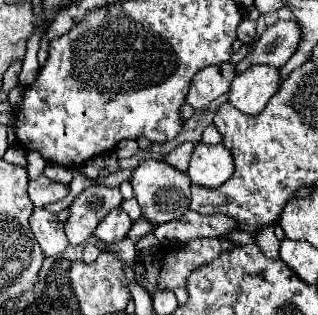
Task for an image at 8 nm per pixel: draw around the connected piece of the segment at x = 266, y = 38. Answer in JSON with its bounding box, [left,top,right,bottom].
[236,21,301,74]

